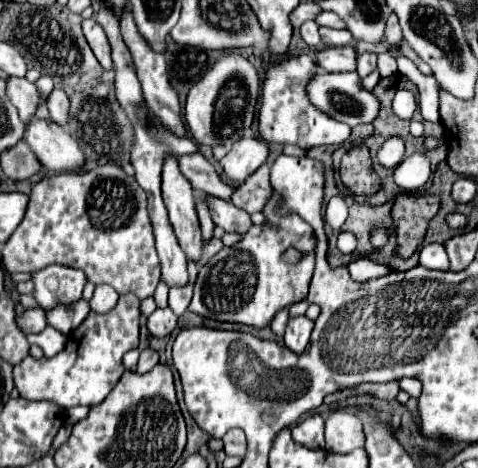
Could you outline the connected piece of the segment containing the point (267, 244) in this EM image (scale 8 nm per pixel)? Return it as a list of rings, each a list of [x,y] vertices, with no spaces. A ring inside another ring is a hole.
[[[275,193],[271,203],[263,209],[265,223],[261,227],[251,227],[247,235],[233,247],[223,247],[217,255],[213,255],[201,269],[195,283],[195,293],[189,305],[189,311],[203,315],[215,321],[249,325],[255,329],[265,329],[271,325],[273,317],[303,299],[307,299],[309,283],[313,275],[313,247],[315,237],[311,227],[291,215],[277,217],[273,213],[279,195]],[[287,247],[297,247],[303,253],[301,263],[287,265],[281,261],[281,255]]]

